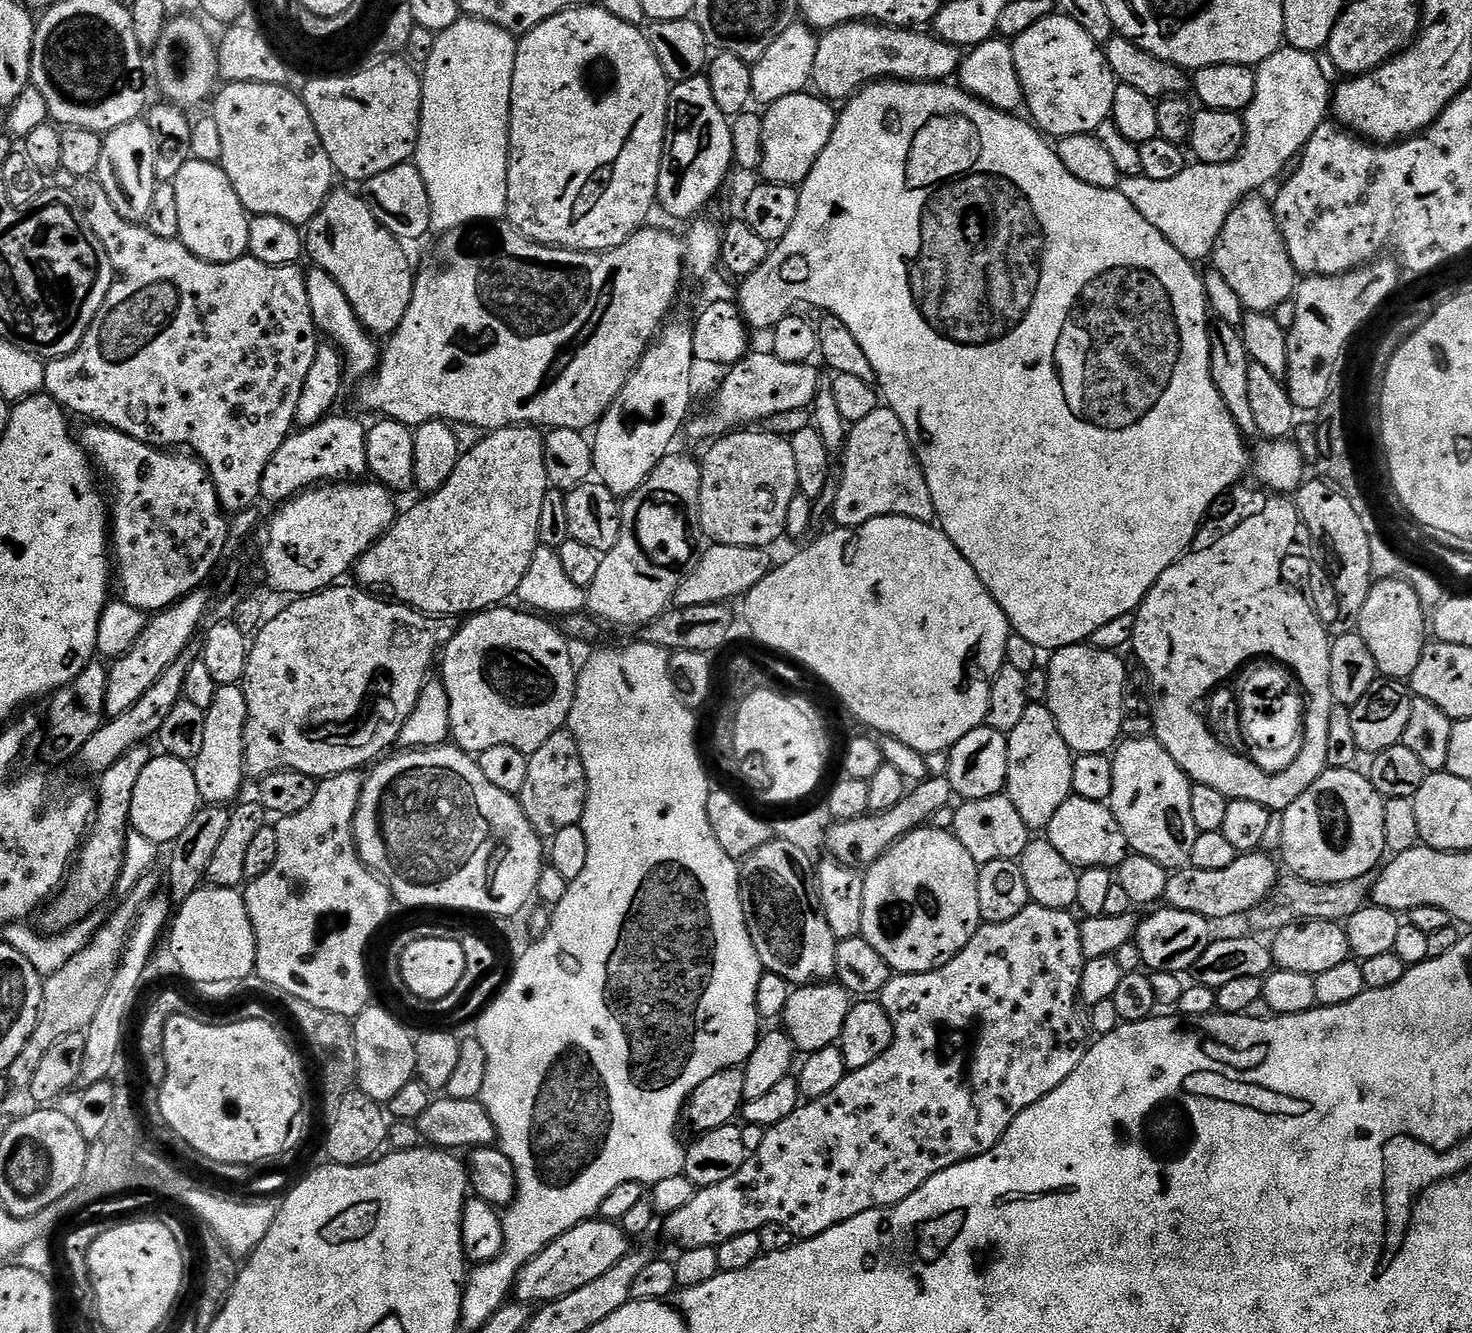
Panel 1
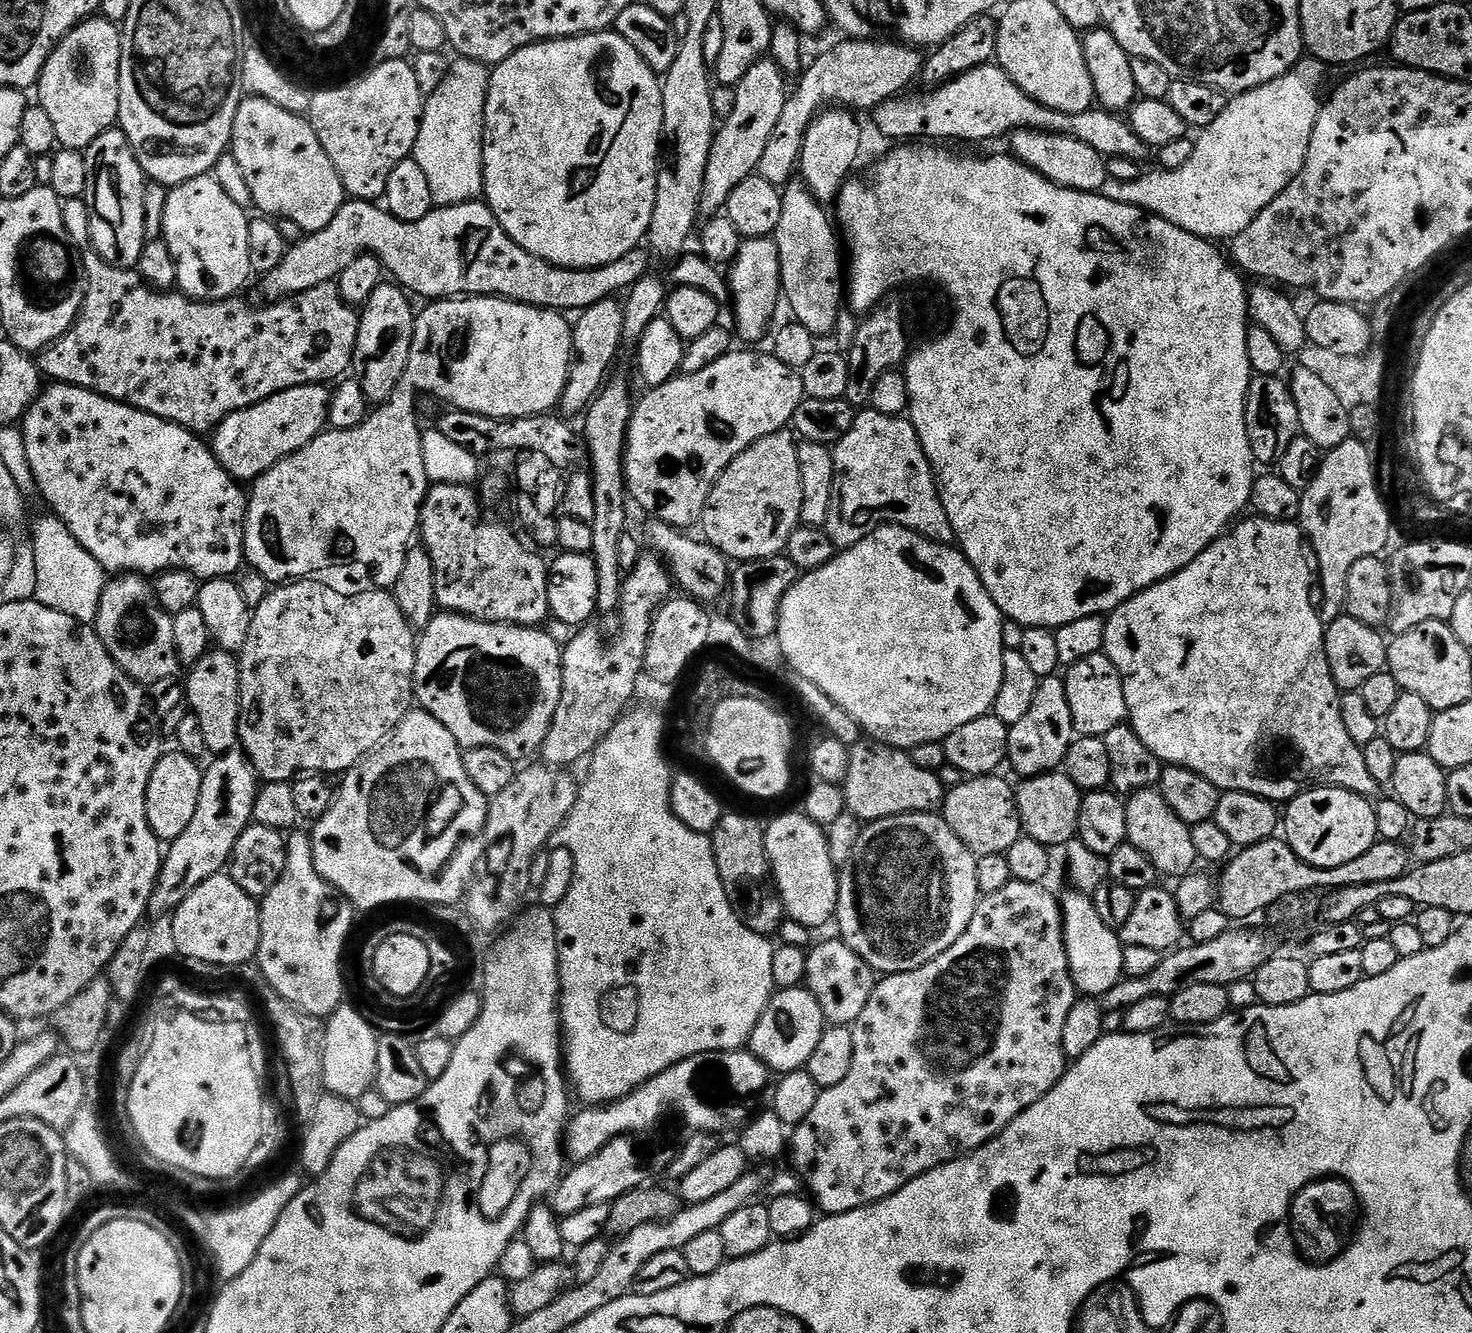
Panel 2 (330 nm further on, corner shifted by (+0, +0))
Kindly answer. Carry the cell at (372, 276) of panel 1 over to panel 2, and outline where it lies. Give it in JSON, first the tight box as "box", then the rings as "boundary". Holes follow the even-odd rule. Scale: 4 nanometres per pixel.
{"box":[351,282,418,406],"boundary":[[[385,282],[379,284],[374,294],[370,294],[359,313],[360,325],[351,371],[355,380],[362,386],[362,394],[366,394],[369,405],[379,406],[386,403],[406,374],[418,315],[417,309],[412,309],[408,299],[410,296],[405,289],[395,283]]]}

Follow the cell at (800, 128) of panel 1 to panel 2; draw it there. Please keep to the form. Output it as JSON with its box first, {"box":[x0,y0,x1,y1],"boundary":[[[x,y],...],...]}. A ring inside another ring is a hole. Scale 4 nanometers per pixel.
{"box":[871,62,1150,162],"boundary":[[[989,62],[970,70],[961,76],[955,76],[950,82],[933,87],[928,92],[920,92],[917,96],[912,94],[901,94],[895,100],[887,100],[878,105],[871,113],[872,120],[876,123],[876,128],[888,140],[892,142],[948,142],[944,140],[996,140],[999,136],[1005,138],[1013,134],[1027,130],[1029,132],[1053,132],[1059,136],[1069,136],[1078,138],[1078,142],[1086,142],[1098,154],[1113,160],[1114,158],[1126,158],[1144,162],[1150,155],[1148,145],[1138,138],[1138,134],[1132,129],[1131,124],[1123,115],[1115,112],[1107,112],[1104,108],[1093,106],[1082,114],[1066,114],[1058,110],[1050,110],[1046,106],[1039,104],[1034,98],[1030,98],[1020,87],[1014,83],[1002,71],[999,64]]]}

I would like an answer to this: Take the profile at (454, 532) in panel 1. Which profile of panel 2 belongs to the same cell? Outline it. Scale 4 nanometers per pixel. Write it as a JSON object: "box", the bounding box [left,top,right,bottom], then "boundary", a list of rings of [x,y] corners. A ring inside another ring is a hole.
{"box":[559,298,624,413],"boundary":[[[616,298],[598,302],[594,306],[584,309],[575,317],[572,324],[572,355],[574,359],[568,371],[568,381],[559,403],[561,409],[565,408],[565,410],[563,409],[565,413],[583,413],[600,393],[600,389],[604,387],[606,377],[613,371],[613,369],[611,370],[612,363],[615,362],[616,355],[619,354],[620,348],[622,349],[624,344],[623,321],[624,305]]]}

